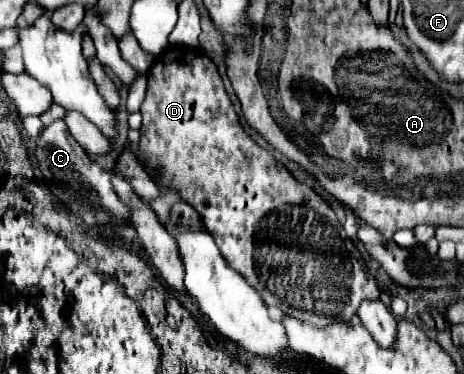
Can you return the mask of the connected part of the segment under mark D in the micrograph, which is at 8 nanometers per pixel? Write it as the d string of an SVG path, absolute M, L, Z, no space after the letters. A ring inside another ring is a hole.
M178 49L162 53L150 69L148 93L140 113L142 127L138 147L142 147L142 155L147 160L146 173L157 184L176 191L202 215L206 229L214 235L218 247L222 247L222 255L226 255L230 267L246 277L268 307L304 323L324 327L330 323L350 321L358 313L358 303L366 299L380 299L376 277L368 273L366 263L356 261L350 253L346 253L344 239L348 237L344 235L338 219L334 219L326 209L324 199L316 193L306 195L304 191L312 191L312 187L306 183L294 183L296 179L286 171L286 167L268 167L270 155L240 125L240 119L224 91L218 69L206 55ZM158 167L159 173L153 175L153 170ZM298 213L306 223L294 223ZM270 239L338 239L338 247L332 249L332 245L326 245L326 249L314 249L304 245L298 249Z

